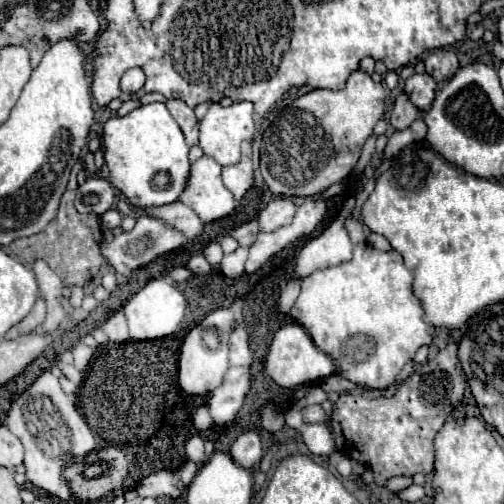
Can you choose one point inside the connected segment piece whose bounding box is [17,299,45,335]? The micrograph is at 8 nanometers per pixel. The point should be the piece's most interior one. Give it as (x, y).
(33, 321)

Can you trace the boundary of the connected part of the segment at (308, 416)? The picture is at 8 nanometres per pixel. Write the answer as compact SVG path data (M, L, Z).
M321 405L305 407L301 415L303 415L303 421L305 423L321 423L323 421L323 409L321 409Z

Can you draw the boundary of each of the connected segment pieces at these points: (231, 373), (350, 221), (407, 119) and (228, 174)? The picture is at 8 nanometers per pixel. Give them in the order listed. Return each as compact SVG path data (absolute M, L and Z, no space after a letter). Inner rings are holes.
M229 367L223 383L211 391L207 409L217 425L231 423L249 393L249 367Z
M349 215L349 217L345 219L345 227L347 227L347 233L351 235L351 241L353 241L353 243L359 243L359 241L365 239L365 235L363 235L363 223L361 223L357 217Z
M399 93L395 99L395 107L391 111L391 127L395 131L403 131L407 129L415 119L419 117L417 107L409 101L409 97L405 93Z
M243 145L243 157L237 165L223 167L223 183L233 193L233 197L239 201L253 185L253 165L251 165L251 145Z

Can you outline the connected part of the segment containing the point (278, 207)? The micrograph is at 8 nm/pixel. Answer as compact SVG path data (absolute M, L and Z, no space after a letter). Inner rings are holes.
M277 197L267 203L267 207L259 213L259 229L261 231L275 231L279 227L285 227L291 223L293 215L297 211L297 205L289 197Z

